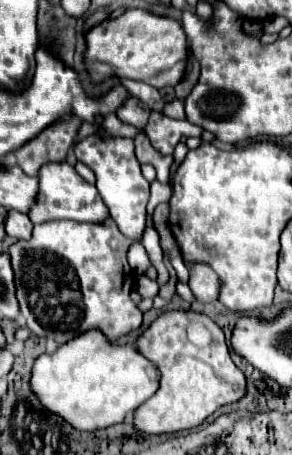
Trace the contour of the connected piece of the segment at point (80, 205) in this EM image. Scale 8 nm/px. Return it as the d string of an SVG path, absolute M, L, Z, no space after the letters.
M67 161L61 163L47 163L39 169L39 197L35 197L35 205L31 205L29 219L33 223L45 223L55 219L75 219L75 221L89 221L101 223L107 219L107 207L97 193L95 185L89 185L73 165Z

